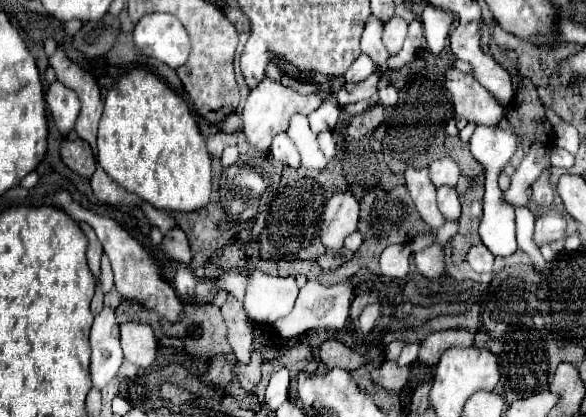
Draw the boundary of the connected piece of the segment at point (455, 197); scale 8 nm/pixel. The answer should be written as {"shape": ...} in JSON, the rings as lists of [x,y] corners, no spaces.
{"shape":[[[439,186],[437,188],[437,204],[441,214],[447,220],[457,220],[461,214],[461,202],[459,202],[459,194],[455,188],[451,186]]]}

